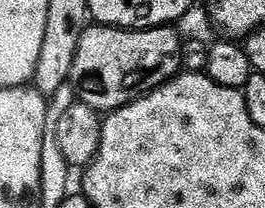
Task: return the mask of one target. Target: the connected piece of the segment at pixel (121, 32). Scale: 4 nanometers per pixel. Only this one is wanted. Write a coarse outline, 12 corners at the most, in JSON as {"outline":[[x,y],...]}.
{"outline":[[171,25],[88,26],[72,63],[78,102],[142,99],[183,67]]}

